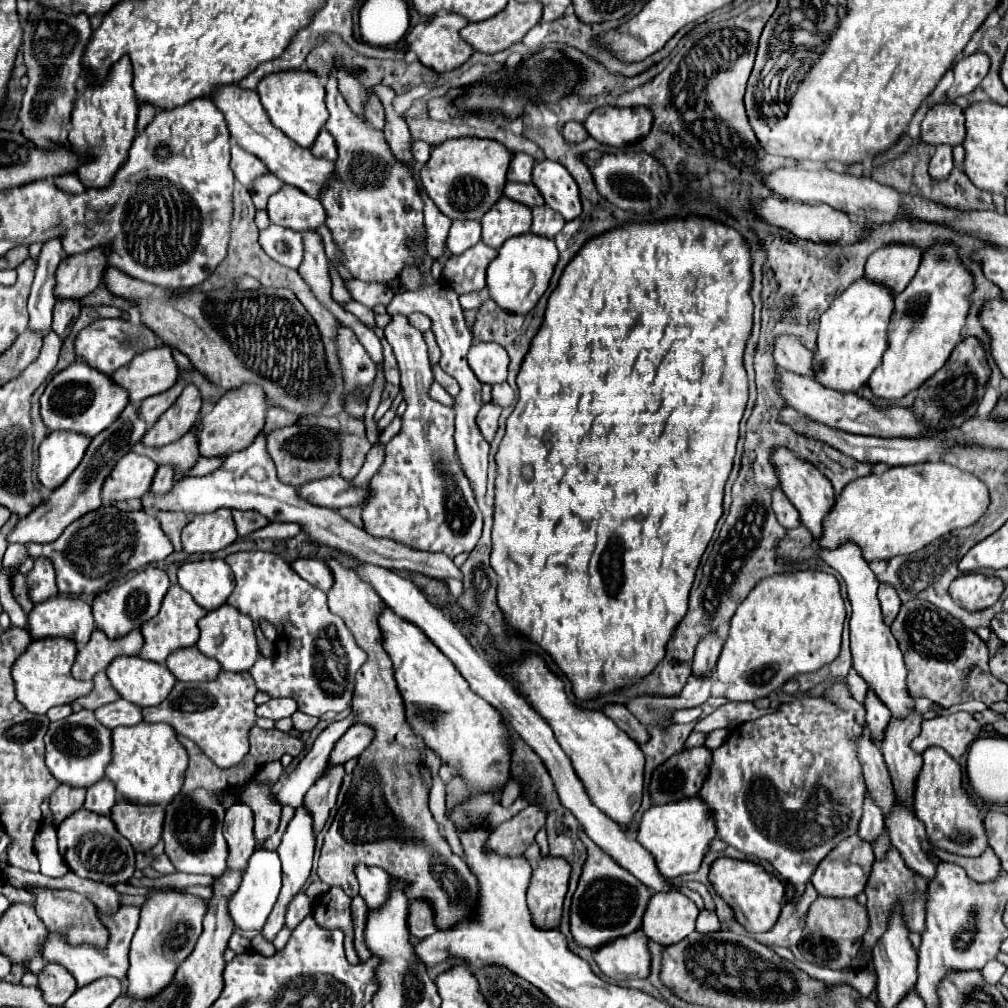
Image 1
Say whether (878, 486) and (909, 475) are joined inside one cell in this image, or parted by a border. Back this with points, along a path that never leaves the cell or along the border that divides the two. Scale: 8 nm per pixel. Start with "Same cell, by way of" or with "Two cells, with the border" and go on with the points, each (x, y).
Same cell, by way of (889, 499)

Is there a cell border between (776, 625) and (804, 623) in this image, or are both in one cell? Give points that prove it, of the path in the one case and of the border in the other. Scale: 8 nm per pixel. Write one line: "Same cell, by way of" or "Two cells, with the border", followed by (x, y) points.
Same cell, by way of (779, 631)

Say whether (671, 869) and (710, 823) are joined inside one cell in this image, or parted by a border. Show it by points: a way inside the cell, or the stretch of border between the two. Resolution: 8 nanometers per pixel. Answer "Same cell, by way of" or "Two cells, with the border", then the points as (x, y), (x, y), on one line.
Same cell, by way of (667, 870), (672, 856)

